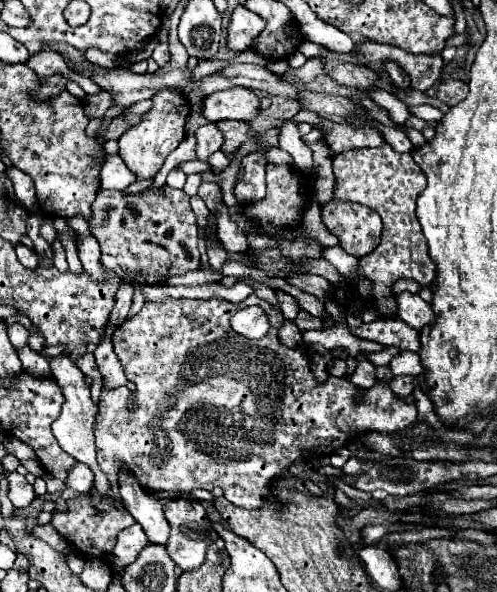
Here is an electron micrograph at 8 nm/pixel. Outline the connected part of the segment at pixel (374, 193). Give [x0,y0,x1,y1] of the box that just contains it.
[332,142,434,318]

